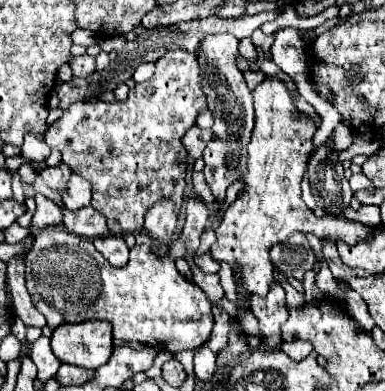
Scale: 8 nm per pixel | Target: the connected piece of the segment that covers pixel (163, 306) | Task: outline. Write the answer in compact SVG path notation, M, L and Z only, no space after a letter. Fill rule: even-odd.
M47 227L35 235L33 247L25 255L25 281L27 291L33 299L37 311L41 311L47 319L47 327L53 331L63 323L81 323L91 319L109 321L113 325L113 337L121 341L139 341L143 345L155 347L157 351L179 353L185 349L199 349L207 343L213 329L213 313L211 301L199 289L199 285L183 279L175 267L171 257L165 261L153 257L147 245L135 245L131 249L129 263L125 267L105 265L101 267L101 253L95 249L93 241L79 239L65 229Z

